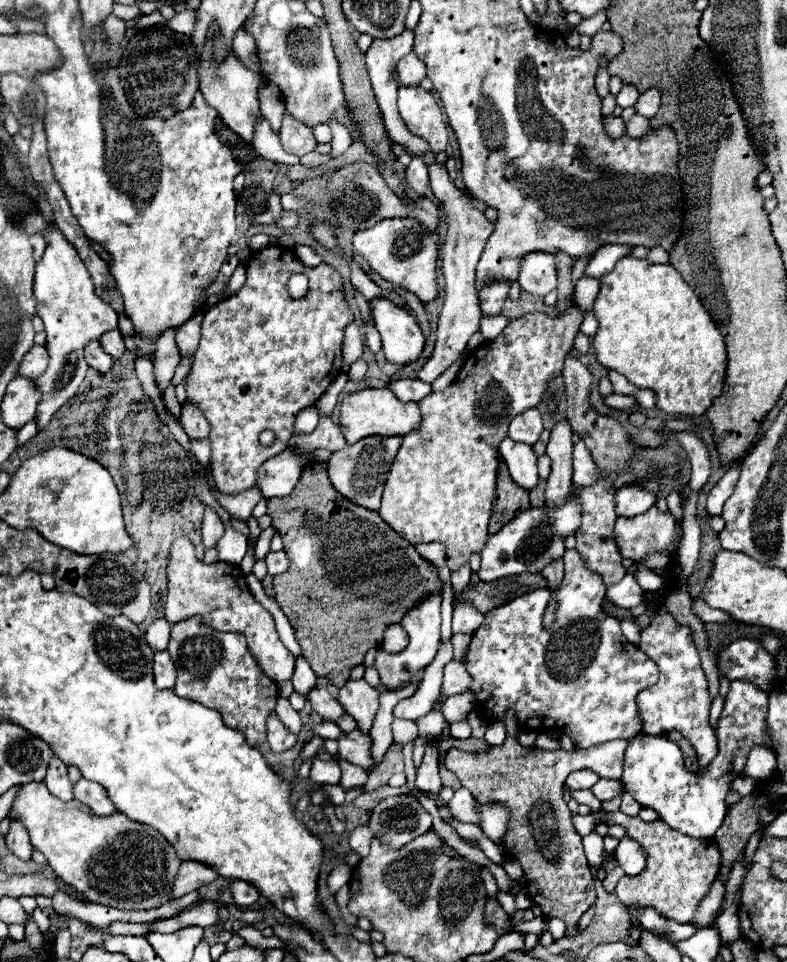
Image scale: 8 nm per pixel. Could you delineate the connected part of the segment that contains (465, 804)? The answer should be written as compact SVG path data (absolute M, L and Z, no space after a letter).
M467 788L455 790L455 794L453 794L451 802L449 802L449 808L451 808L451 812L453 812L453 816L457 820L477 824L477 814L475 814L473 806L475 806L475 798Z

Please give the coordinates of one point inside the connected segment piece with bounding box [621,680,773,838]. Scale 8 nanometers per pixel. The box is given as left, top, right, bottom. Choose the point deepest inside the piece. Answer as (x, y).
(654, 773)

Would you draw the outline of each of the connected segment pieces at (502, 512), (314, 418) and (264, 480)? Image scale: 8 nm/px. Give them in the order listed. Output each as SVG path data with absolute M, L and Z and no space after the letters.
M499 462L497 494L493 502L493 514L489 520L489 532L497 532L509 518L513 518L521 508L529 508L529 494L525 488L515 484L507 472L507 466Z
M314 407L303 409L295 419L294 434L309 434L315 430L319 422L318 410Z
M287 448L281 454L269 458L259 472L257 488L265 498L273 496L287 496L303 470L303 462L309 458L309 452L299 452L297 448Z

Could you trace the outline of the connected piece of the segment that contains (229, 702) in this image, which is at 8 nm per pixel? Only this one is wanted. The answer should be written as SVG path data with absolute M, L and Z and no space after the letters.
M197 618L183 620L171 628L167 652L179 672L175 684L177 696L217 710L229 728L245 734L249 746L261 746L265 742L265 718L275 710L279 692L277 684L265 676L255 656L249 652L245 636L217 632L203 626Z

